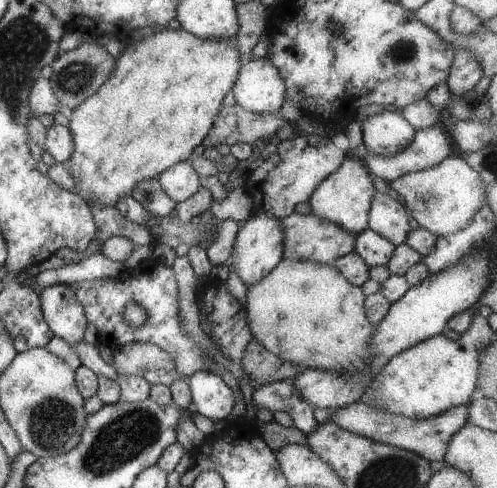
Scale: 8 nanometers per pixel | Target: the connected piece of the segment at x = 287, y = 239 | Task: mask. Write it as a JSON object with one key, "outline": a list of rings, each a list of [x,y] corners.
{"outline":[[[294,212],[286,218],[281,218],[280,224],[284,230],[283,258],[290,258],[290,260],[314,261],[332,265],[341,256],[354,250],[356,238],[358,238],[358,234],[346,232],[346,228],[340,228],[338,224],[312,213],[303,215]]]}

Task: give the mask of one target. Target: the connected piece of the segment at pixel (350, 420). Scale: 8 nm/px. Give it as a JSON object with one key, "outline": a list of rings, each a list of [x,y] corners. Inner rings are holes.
{"outline":[[[358,401],[344,408],[337,409],[331,417],[331,422],[338,424],[340,428],[346,428],[348,432],[366,436],[370,440],[376,440],[382,442],[382,444],[414,452],[414,454],[420,455],[431,463],[444,460],[450,438],[464,424],[467,424],[468,408],[470,408],[470,402],[466,402],[462,406],[448,408],[446,412],[436,416],[416,420],[402,415],[390,414],[390,412],[380,412],[380,410],[370,408],[370,405],[367,405],[365,402]]]}

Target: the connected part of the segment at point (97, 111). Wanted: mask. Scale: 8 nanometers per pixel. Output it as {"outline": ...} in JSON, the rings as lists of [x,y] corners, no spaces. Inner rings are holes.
{"outline":[[[169,26],[162,30],[148,36],[141,42],[128,43],[125,46],[122,56],[118,56],[116,61],[116,68],[112,72],[112,76],[92,96],[89,96],[86,100],[82,101],[71,112],[68,112],[69,129],[72,133],[74,140],[74,152],[70,156],[70,160],[67,165],[69,171],[72,173],[76,182],[76,192],[84,198],[84,200],[90,205],[90,200],[94,202],[100,202],[100,206],[114,206],[118,204],[118,200],[122,200],[124,196],[131,196],[134,192],[134,188],[142,182],[142,180],[150,180],[157,178],[169,168],[172,168],[174,164],[178,162],[186,161],[188,156],[192,154],[193,150],[202,145],[202,140],[208,136],[210,128],[214,125],[214,118],[216,118],[218,112],[223,107],[223,98],[232,90],[232,86],[238,78],[240,68],[242,68],[243,62],[240,58],[240,52],[238,52],[238,42],[235,38],[230,40],[210,40],[210,38],[202,38],[202,36],[196,36],[190,34],[190,32],[184,30],[184,28],[171,28]]]}

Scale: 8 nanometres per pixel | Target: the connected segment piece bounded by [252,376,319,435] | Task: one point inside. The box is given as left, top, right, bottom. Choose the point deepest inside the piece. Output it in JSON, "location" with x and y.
{"location":[281,396]}

